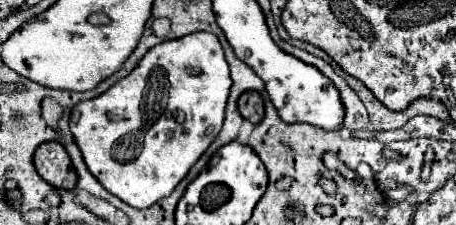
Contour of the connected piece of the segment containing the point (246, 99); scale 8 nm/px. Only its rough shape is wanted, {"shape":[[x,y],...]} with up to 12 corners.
{"shape":[[259,92],[239,98],[239,112],[251,124],[263,120],[263,98]]}

